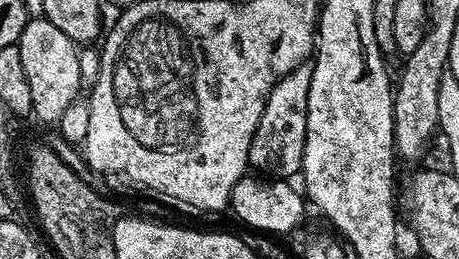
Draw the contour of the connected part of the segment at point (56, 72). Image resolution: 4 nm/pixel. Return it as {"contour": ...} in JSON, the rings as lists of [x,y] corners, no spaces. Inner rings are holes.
{"contour":[[[43,16],[33,17],[26,24],[26,32],[22,32],[18,43],[22,56],[23,71],[30,84],[30,95],[33,101],[33,115],[44,122],[59,123],[62,112],[77,101],[76,94],[82,87],[80,77],[80,50],[77,43],[62,32],[62,28],[54,28],[50,20]]]}

